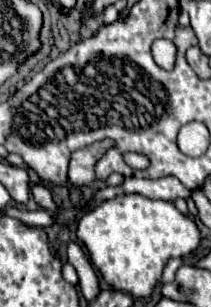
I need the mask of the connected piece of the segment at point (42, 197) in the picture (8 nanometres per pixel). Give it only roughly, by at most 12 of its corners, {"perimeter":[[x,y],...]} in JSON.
{"perimeter":[[44,186],[32,188],[36,202],[46,210],[56,210]]}

